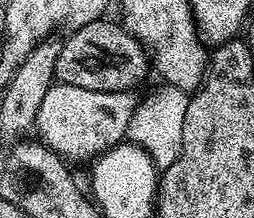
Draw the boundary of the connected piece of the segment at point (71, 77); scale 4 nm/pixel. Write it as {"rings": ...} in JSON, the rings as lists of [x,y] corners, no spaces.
{"rings":[[[101,17],[86,25],[75,28],[65,43],[59,44],[60,52],[56,62],[56,79],[61,83],[78,85],[78,89],[98,89],[99,91],[132,91],[135,83],[140,83],[150,75],[150,55],[145,44],[132,35],[119,22],[107,23]]]}

